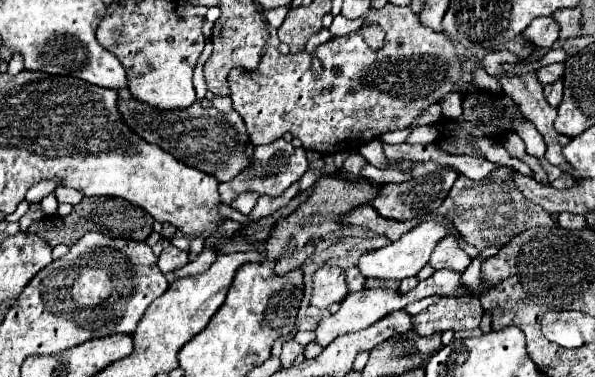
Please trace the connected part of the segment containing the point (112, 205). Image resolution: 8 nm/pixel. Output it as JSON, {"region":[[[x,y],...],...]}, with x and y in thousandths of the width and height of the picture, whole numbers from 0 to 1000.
{"region":[[[141,523],[131,544],[121,549],[118,570],[111,570],[111,576],[97,576],[97,570],[71,576],[67,586],[57,586],[47,602],[47,613],[61,618],[84,655],[94,655],[97,645],[108,645],[118,655],[124,639],[131,639],[138,623],[145,623],[151,613],[178,618],[178,623],[195,629],[195,634],[242,639],[255,618],[255,592],[259,592],[259,581],[242,554],[232,554],[229,544],[218,544],[215,533],[205,533],[195,523]]]}

